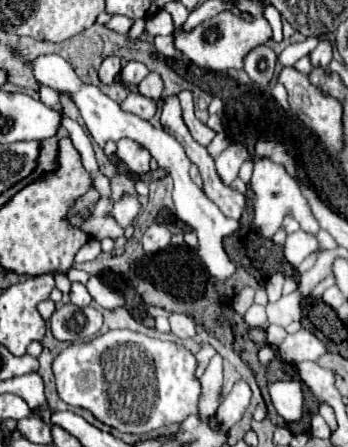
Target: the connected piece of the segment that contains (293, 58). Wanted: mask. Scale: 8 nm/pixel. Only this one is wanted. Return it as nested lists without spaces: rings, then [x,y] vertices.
[[[308,37],[304,43],[294,43],[294,45],[288,45],[282,55],[278,57],[278,61],[282,65],[294,65],[300,57],[306,57],[310,55],[310,51],[318,45],[318,39],[316,37]]]

